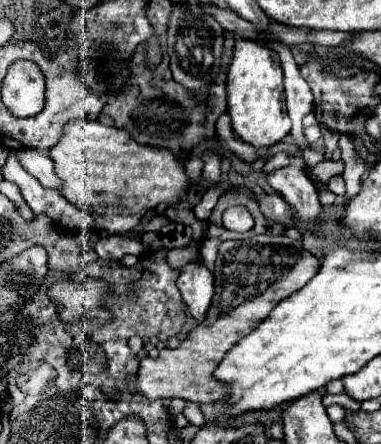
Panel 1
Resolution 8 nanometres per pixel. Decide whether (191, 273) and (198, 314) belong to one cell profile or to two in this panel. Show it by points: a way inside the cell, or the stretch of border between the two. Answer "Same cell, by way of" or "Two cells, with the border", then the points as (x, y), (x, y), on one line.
Same cell, by way of (196, 275)

